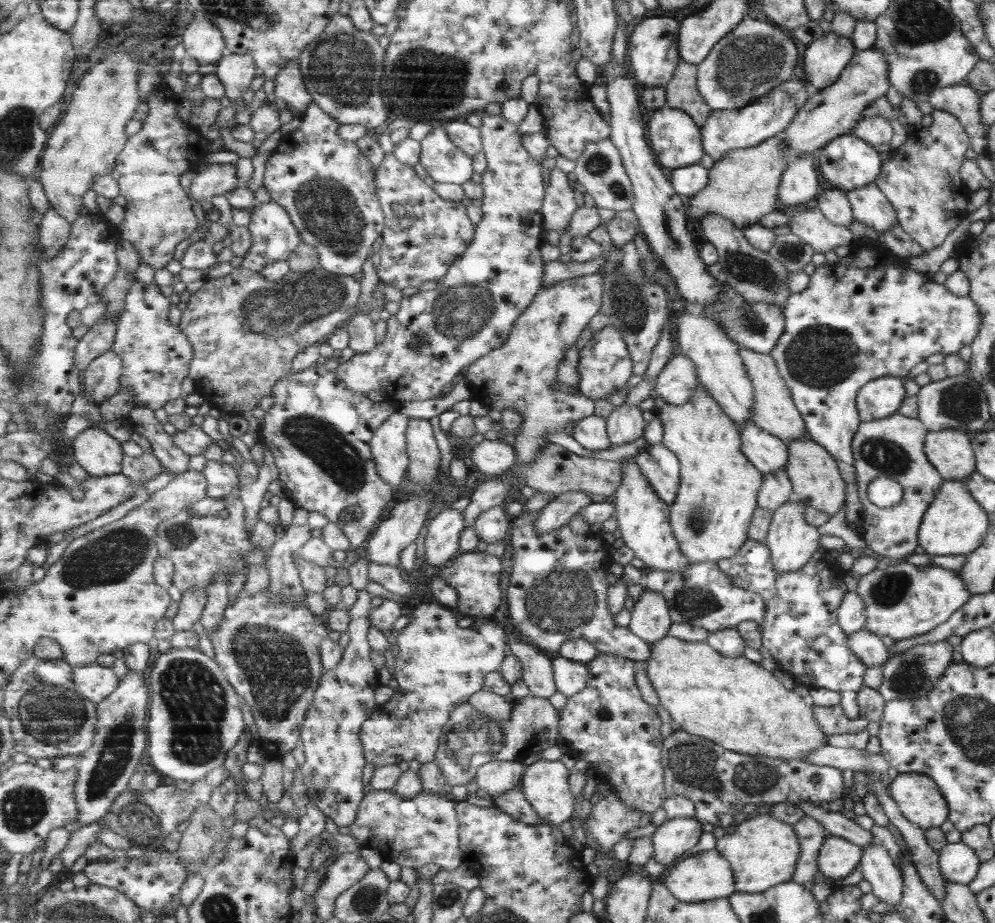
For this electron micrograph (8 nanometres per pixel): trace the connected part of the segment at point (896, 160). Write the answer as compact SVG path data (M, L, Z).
M934 109L931 113L934 122L928 128L921 128L908 134L906 142L898 149L890 151L886 160L881 160L882 172L874 178L874 184L884 193L896 210L898 224L914 238L925 251L939 247L948 234L969 214L967 204L972 192L960 178L960 167L966 159L970 146L966 130L953 114Z

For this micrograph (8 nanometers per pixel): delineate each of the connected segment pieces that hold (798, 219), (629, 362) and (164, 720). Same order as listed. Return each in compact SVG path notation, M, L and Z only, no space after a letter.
M816 207L798 212L794 216L788 216L786 225L800 240L810 244L814 252L824 254L834 250L837 246L852 246L856 236L849 227L838 226L830 222Z
M610 323L604 330L595 334L592 341L588 341L581 353L581 374L582 383L579 389L585 396L594 401L608 400L608 396L620 392L626 393L630 378L634 376L635 363L633 355L630 353L629 344L624 335Z
M197 647L194 648L172 648L166 653L162 654L156 661L155 666L151 672L151 691L153 694L152 706L150 706L150 722L149 726L149 754L153 760L153 769L161 775L167 775L173 778L175 781L184 780L191 784L202 780L210 776L213 770L224 766L228 760L228 752L232 748L238 746L238 742L244 734L247 733L248 724L246 724L246 718L244 718L244 711L242 711L242 697L238 694L236 687L230 682L229 675L225 670L225 667L218 662L216 658L210 658L208 654L204 654Z

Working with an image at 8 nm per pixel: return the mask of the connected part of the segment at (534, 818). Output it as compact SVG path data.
M522 787L508 790L498 797L491 797L494 805L500 808L502 812L510 814L512 818L520 820L524 823L529 823L534 826L538 824L546 824L546 822L538 815L532 803L527 800L526 793Z

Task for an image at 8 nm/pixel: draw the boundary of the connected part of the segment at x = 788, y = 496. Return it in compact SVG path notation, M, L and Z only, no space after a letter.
M784 471L762 476L762 486L757 496L757 503L760 508L766 508L772 513L786 502L799 501L790 479Z

